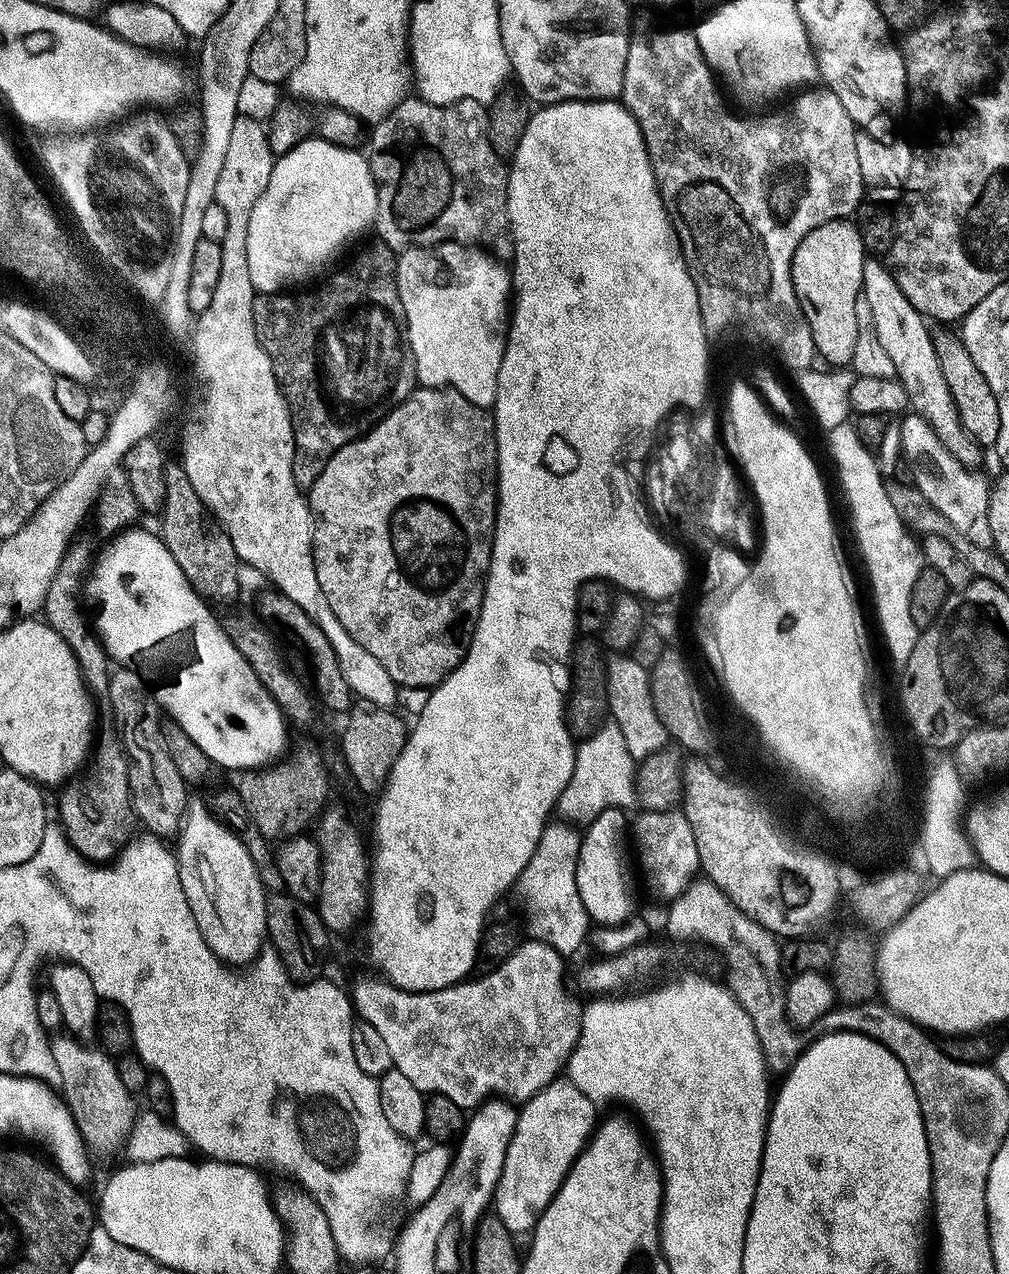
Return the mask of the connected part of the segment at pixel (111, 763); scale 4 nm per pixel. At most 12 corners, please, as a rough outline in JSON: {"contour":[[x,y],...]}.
{"contour":[[115,731],[59,789],[59,827],[93,862],[134,836]]}

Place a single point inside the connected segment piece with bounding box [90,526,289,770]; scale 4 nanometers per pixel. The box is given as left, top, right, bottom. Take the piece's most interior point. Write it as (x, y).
(149, 619)

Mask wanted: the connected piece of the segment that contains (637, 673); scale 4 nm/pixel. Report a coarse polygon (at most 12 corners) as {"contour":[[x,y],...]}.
{"contour":[[608,660],[609,715],[633,761],[670,737],[654,710],[649,671]]}

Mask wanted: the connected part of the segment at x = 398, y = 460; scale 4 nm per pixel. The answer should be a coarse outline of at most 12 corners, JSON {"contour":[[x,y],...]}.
{"contour":[[417,387],[307,489],[318,586],[400,688],[464,660],[496,421]]}

